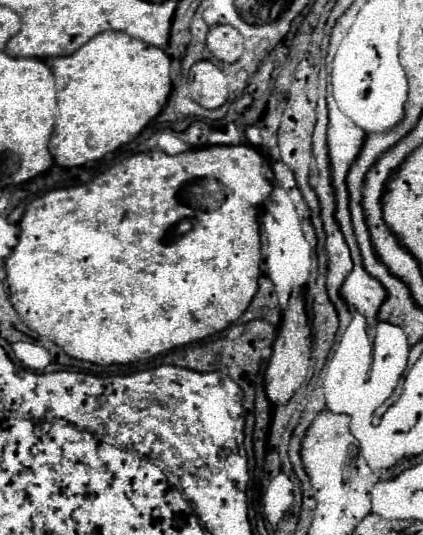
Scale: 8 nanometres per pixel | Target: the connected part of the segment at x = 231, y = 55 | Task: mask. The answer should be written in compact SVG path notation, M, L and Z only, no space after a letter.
M212 26L208 32L208 50L222 62L236 62L244 52L244 38L234 26Z

